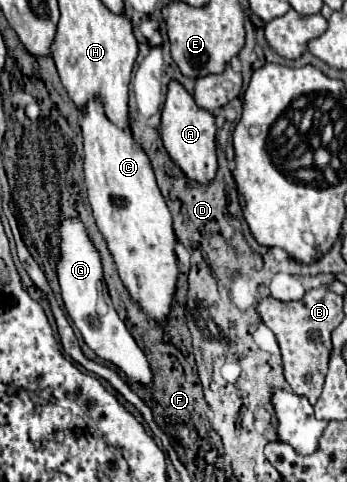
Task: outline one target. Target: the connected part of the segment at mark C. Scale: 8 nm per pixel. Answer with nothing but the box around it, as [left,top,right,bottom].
[81,100,179,324]

